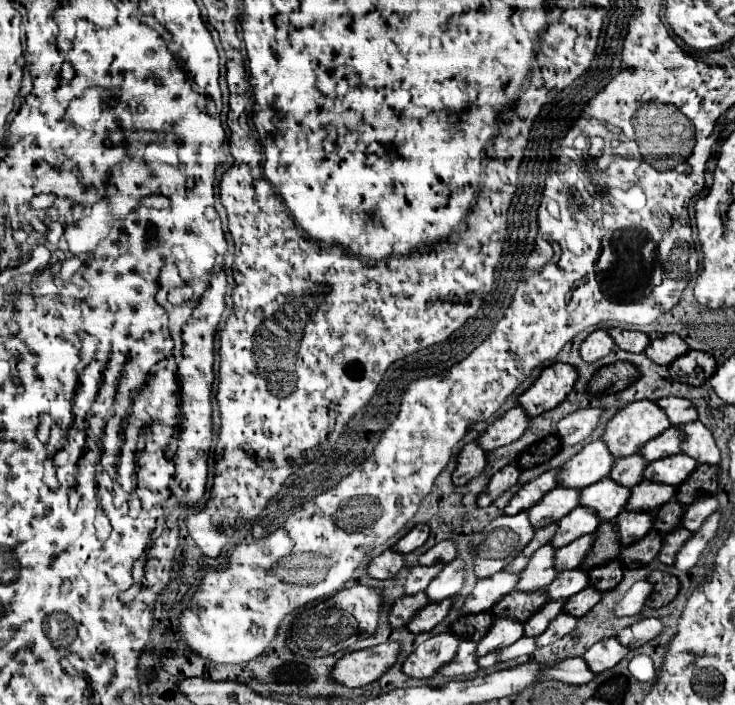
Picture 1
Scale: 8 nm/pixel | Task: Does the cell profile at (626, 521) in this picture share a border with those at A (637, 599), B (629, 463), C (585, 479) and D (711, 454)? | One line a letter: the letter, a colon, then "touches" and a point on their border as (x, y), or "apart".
A: apart
B: apart
C: apart
D: apart

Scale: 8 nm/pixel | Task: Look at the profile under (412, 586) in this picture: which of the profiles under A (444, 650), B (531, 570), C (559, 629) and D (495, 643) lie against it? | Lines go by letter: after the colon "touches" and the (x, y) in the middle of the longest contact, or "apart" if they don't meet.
A: apart
B: apart
C: apart
D: apart

